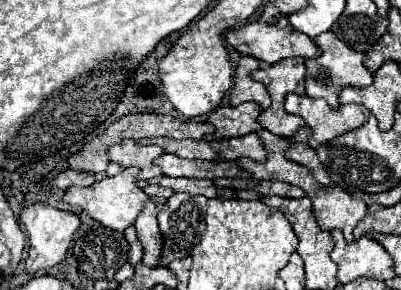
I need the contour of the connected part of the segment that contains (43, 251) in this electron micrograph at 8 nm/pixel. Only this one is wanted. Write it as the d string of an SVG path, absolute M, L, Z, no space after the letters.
M34 203L34 205L26 205L20 213L20 221L26 229L28 235L28 259L26 259L26 271L28 273L36 273L36 271L44 271L50 269L54 265L58 265L64 257L66 251L74 239L74 233L80 227L80 217L72 211L60 211L54 207L48 207L44 203Z

